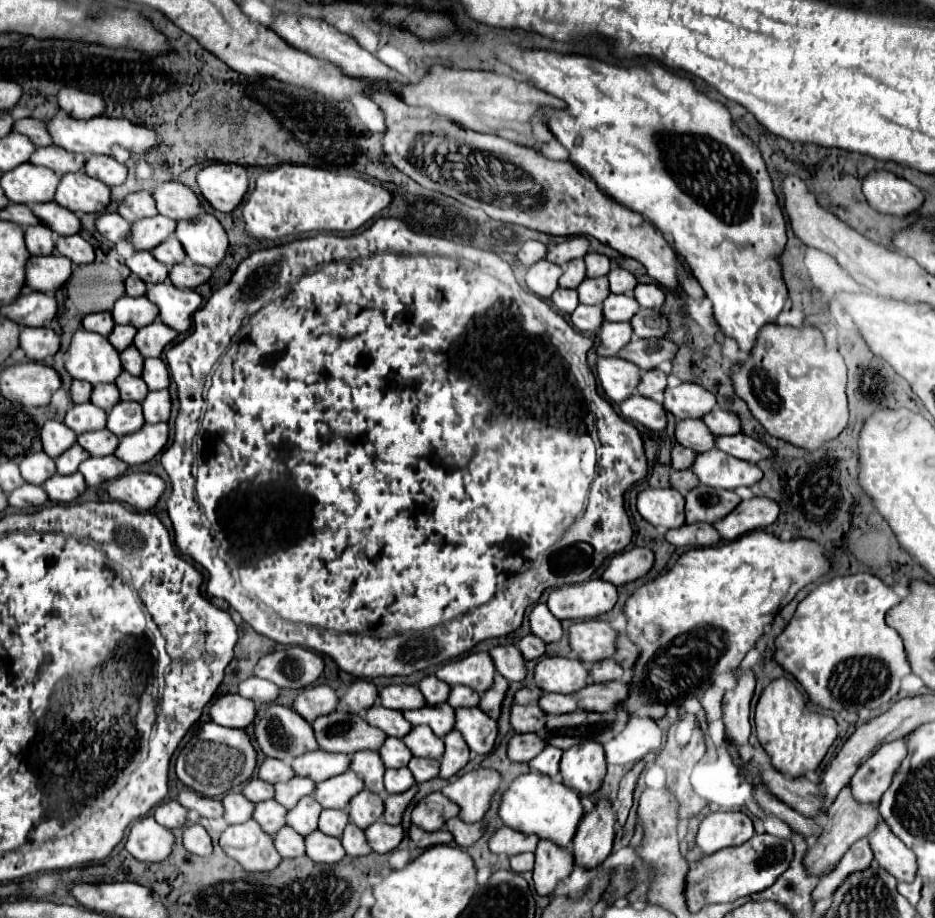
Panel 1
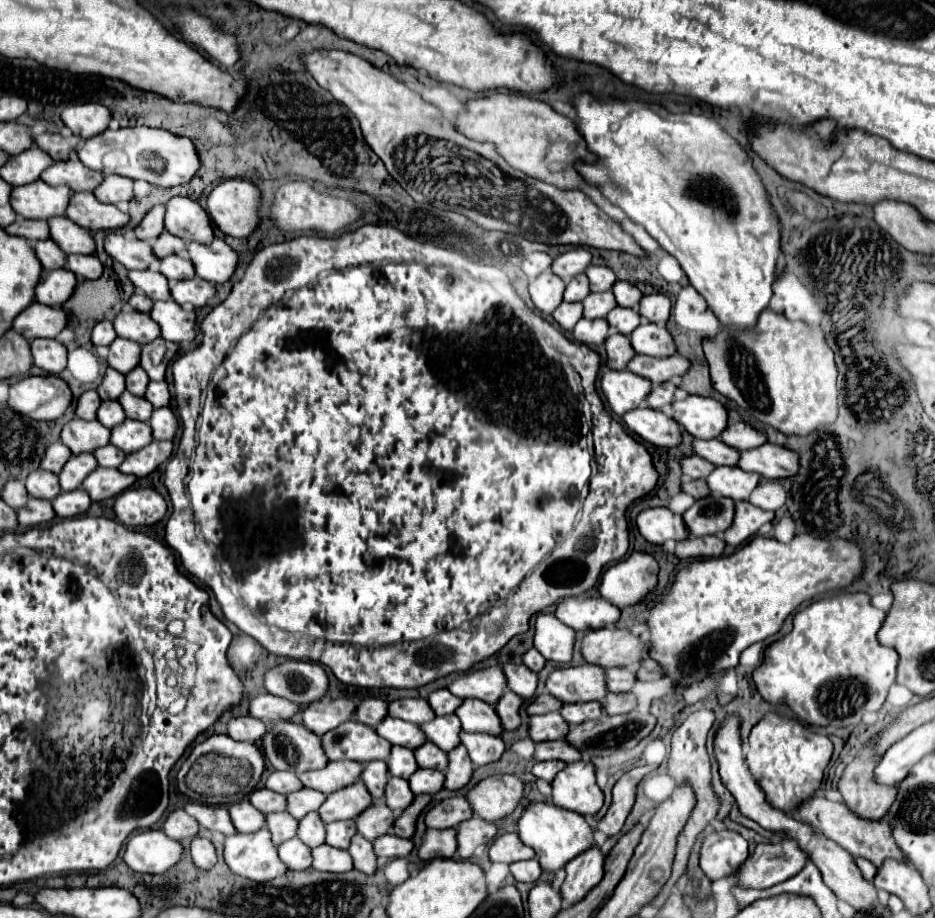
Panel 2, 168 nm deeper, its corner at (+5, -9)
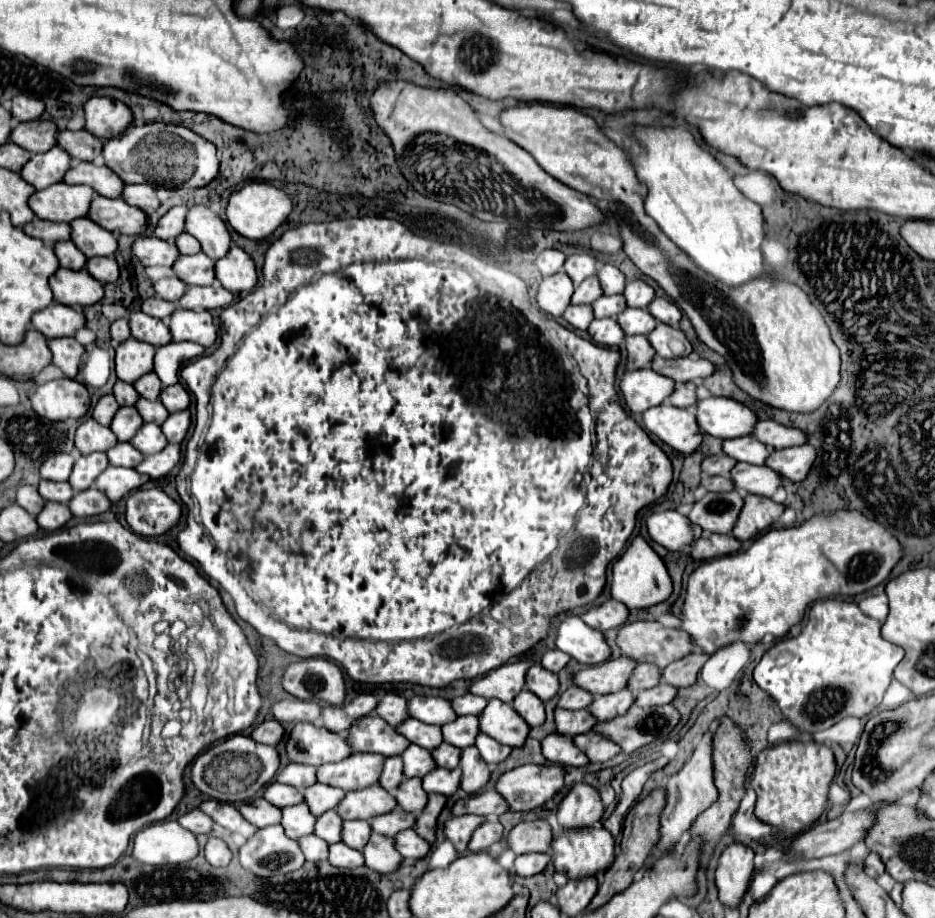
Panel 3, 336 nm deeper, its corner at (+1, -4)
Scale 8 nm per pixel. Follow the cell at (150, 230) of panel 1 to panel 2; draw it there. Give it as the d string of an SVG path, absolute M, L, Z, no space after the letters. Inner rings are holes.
M164 232L164 234L160 234L156 238L152 248L154 248L154 254L158 258L166 258L170 254L182 254L182 252L186 252L186 242L182 238L176 238L176 236Z

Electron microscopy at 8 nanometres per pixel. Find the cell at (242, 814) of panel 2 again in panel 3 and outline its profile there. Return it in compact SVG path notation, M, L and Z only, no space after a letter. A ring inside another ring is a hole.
M254 797L246 803L242 803L240 813L248 823L252 823L256 827L268 827L268 825L280 823L280 809L270 805L264 797Z

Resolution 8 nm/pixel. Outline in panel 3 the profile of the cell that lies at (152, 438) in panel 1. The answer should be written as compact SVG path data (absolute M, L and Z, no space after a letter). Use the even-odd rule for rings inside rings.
M168 443L162 451L146 455L142 459L142 463L136 467L136 471L146 473L152 479L158 479L158 477L164 477L166 473L170 473L178 461L180 461L180 445Z

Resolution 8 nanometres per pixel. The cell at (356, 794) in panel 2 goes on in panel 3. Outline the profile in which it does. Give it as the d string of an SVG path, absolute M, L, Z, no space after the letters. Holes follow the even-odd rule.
M370 785L360 791L348 791L338 803L336 813L340 819L372 819L396 807L396 799L380 785Z

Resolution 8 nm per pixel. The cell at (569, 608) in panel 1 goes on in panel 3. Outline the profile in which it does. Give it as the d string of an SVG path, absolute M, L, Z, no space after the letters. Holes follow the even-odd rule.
M608 599L602 605L584 607L578 613L578 617L598 631L606 631L606 629L616 629L616 627L624 625L626 617L628 617L628 609L624 603L620 603L616 599Z

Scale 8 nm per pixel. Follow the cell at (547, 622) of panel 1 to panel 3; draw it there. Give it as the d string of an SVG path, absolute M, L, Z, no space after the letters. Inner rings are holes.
M566 615L558 621L554 647L584 665L596 665L610 657L604 635L580 621L578 615Z

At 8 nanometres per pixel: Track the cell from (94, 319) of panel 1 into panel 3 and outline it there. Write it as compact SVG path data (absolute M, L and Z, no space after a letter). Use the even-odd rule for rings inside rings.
M118 319L110 325L110 337L112 337L112 345L116 347L118 343L126 341L130 337L130 329L128 329L128 319Z

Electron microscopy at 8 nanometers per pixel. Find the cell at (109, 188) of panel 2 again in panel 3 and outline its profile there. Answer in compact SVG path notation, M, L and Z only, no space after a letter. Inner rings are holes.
M124 185L122 189L122 195L120 195L128 205L134 205L134 207L140 207L140 209L156 209L160 203L158 199L154 197L152 193L152 185Z

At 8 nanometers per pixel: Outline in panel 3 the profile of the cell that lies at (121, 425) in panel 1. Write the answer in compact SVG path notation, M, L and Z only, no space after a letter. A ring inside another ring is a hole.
M144 423L138 433L130 439L132 445L136 445L136 449L142 453L142 455L148 455L148 453L156 453L160 451L168 441L160 429L160 425L156 423Z

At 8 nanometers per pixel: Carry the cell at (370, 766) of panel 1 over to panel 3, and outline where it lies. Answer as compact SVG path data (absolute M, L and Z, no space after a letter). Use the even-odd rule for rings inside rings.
M386 757L384 761L384 767L382 767L382 773L380 773L380 785L386 789L386 791L394 791L396 785L400 785L400 781L404 779L402 775L402 765L400 765L400 757Z

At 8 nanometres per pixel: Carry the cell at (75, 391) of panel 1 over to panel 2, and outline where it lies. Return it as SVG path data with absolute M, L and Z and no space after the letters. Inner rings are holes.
M88 390L80 396L78 406L76 406L76 416L84 418L84 420L96 420L96 410L100 408L100 396L94 390Z

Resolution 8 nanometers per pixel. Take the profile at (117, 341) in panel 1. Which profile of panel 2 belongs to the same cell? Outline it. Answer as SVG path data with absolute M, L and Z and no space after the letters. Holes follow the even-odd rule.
M116 338L108 348L110 348L108 364L120 374L128 374L128 370L134 370L140 364L140 344Z

